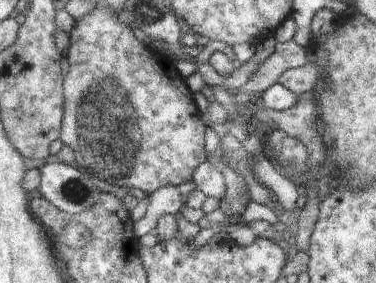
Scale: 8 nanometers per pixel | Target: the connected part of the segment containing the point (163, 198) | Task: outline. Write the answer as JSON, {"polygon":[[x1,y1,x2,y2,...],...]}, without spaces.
{"polygon":[[166,186,153,191,148,195,146,214,140,224,134,226,136,237,142,237,157,227,157,221,166,214,180,215,184,209,185,201,176,186]]}

